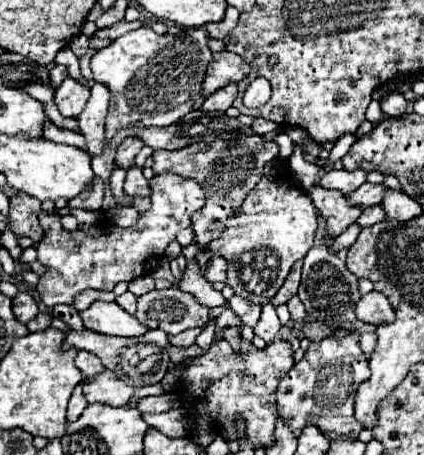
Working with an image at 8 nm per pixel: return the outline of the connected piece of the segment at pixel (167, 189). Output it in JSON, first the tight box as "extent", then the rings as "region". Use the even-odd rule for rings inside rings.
{"extent":[36,173,204,307],"region":[[[174,173],[156,175],[150,179],[152,207],[140,213],[138,223],[126,229],[106,229],[106,221],[100,219],[90,231],[70,233],[60,225],[58,213],[40,213],[40,225],[46,229],[44,239],[36,245],[38,261],[48,267],[40,277],[40,297],[46,307],[66,303],[74,307],[74,297],[84,289],[112,291],[118,281],[130,281],[140,275],[148,275],[156,269],[168,243],[176,239],[180,229],[186,229],[192,221],[192,213],[204,205],[202,187]]]}

